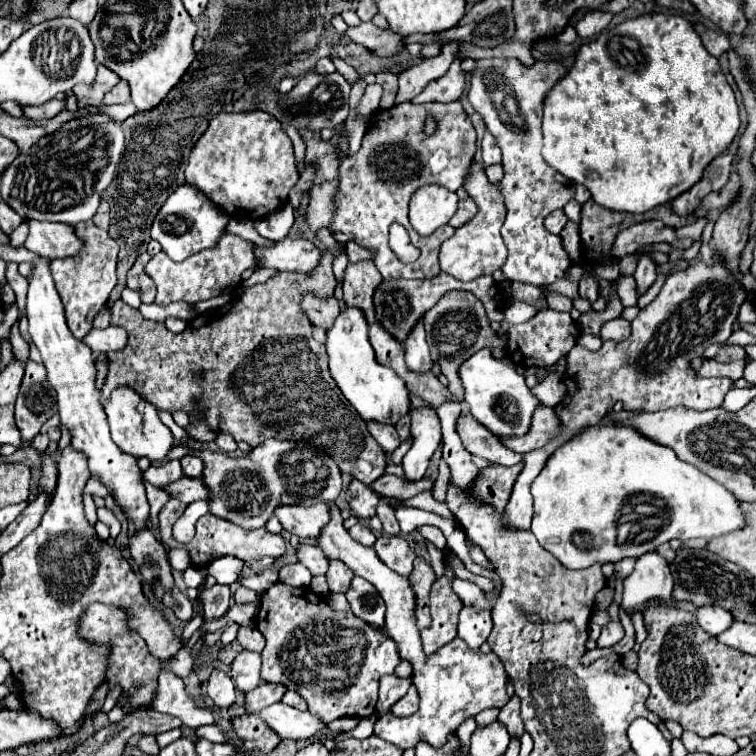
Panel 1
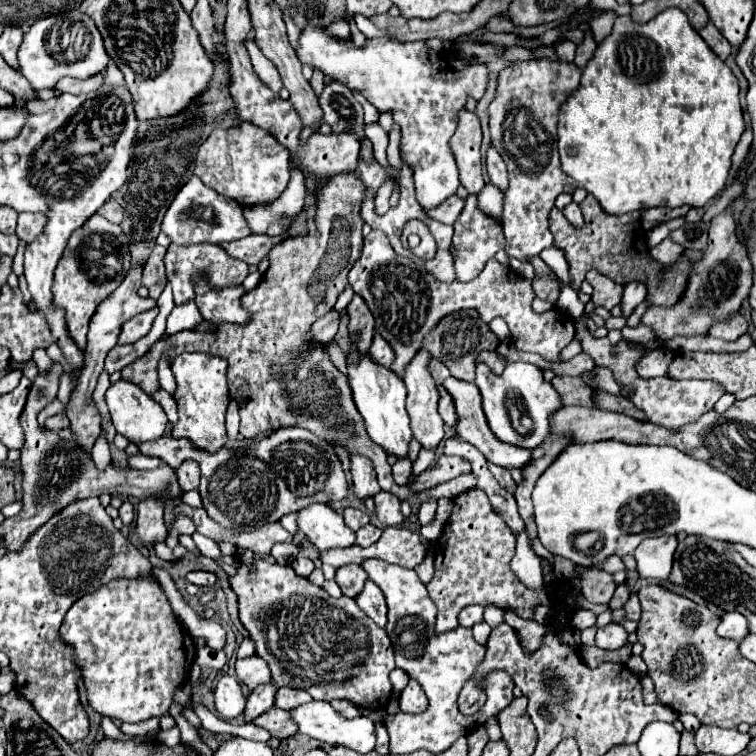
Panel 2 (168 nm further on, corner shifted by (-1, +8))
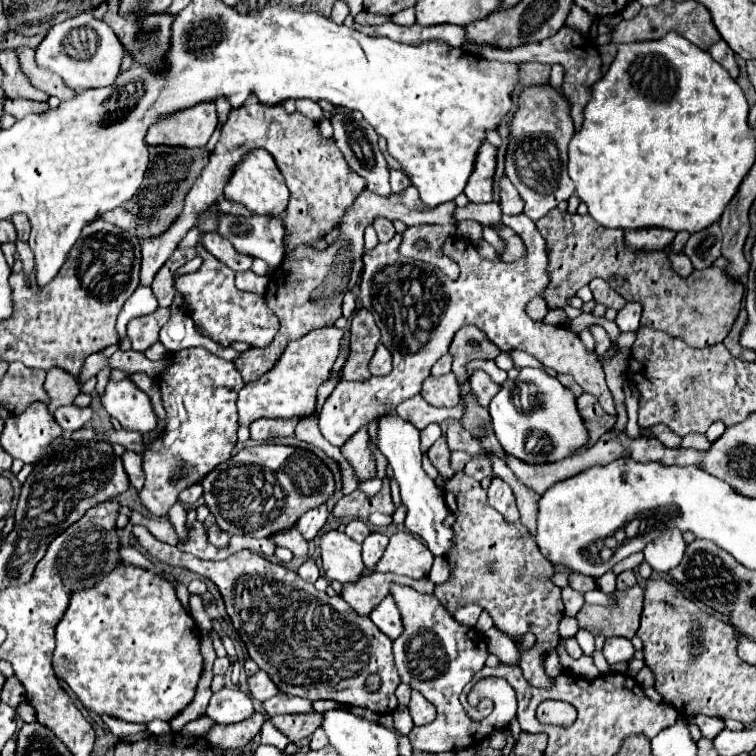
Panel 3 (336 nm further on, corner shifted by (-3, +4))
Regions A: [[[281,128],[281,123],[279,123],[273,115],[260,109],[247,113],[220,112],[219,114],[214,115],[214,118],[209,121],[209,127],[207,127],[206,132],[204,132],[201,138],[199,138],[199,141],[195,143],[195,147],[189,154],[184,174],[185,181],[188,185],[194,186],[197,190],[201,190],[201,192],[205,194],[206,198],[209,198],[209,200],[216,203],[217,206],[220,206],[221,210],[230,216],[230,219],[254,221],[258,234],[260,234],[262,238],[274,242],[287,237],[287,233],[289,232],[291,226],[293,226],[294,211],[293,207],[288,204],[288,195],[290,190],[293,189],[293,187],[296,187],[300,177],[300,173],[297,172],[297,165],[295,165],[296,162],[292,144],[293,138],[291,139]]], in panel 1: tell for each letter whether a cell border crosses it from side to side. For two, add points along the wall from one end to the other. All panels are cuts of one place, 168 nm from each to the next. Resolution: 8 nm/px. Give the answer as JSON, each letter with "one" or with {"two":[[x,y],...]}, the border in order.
{"A":{"two":[[287,203],[280,205],[271,213],[266,213],[254,221]]}}

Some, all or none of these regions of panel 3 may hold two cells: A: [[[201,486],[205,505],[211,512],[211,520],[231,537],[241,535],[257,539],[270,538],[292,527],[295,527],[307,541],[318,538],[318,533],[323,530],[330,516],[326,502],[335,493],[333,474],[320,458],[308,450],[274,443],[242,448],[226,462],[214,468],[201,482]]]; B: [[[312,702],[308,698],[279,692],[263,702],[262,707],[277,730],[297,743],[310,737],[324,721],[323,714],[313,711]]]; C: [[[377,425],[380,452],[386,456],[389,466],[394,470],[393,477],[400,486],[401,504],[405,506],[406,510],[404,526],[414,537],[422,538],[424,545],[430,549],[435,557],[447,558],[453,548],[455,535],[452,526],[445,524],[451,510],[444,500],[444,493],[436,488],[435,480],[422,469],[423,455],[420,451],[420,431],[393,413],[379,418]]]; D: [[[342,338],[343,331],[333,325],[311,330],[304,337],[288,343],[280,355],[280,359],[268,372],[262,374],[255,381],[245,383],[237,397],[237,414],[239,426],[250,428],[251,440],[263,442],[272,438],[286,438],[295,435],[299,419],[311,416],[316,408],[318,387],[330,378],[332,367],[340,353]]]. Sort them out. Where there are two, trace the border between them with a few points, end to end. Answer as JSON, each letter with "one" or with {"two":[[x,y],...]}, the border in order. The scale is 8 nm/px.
{"A":{"two":[[325,503],[309,509],[294,524],[295,526]]},"B":{"two":[[312,711],[276,714],[269,717]]},"C":"one","D":{"two":[[298,419],[295,417],[288,419],[259,417],[249,427]]}}

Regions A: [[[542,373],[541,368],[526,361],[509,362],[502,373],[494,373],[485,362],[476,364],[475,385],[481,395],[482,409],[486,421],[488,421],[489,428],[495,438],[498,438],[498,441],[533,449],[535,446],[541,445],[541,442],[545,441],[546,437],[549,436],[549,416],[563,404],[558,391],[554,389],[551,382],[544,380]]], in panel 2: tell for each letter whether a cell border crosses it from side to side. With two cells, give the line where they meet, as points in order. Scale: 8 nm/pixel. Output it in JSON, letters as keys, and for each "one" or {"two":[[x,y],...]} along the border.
{"A":"one"}

